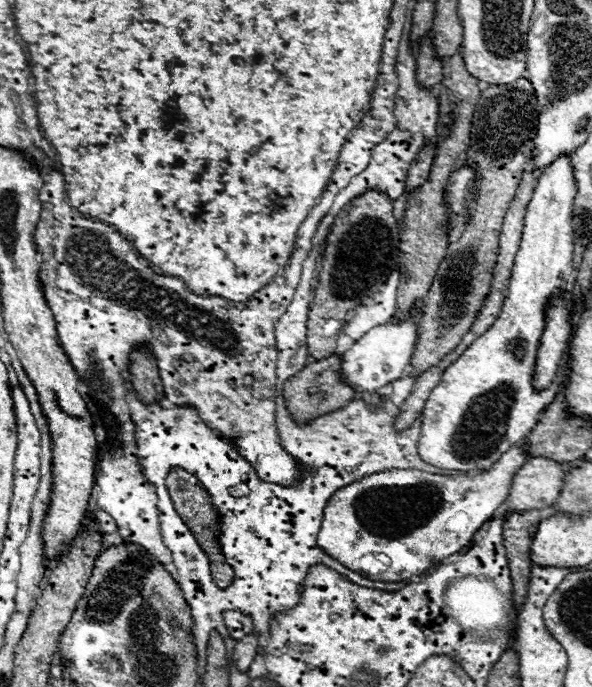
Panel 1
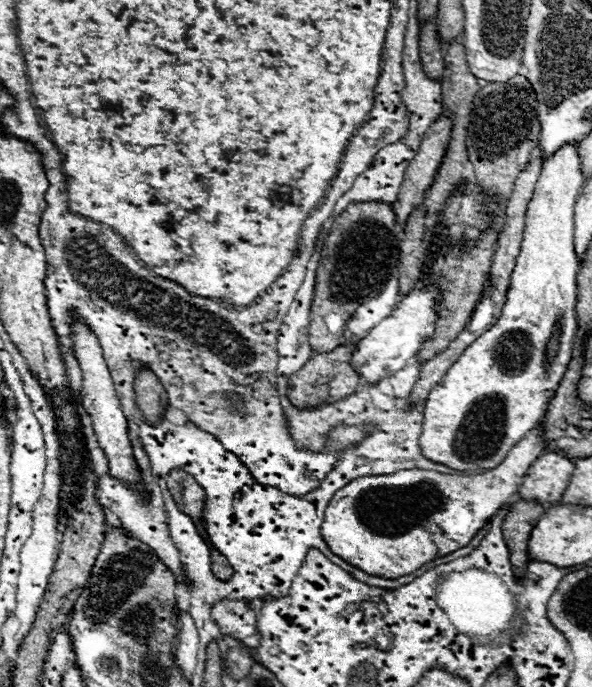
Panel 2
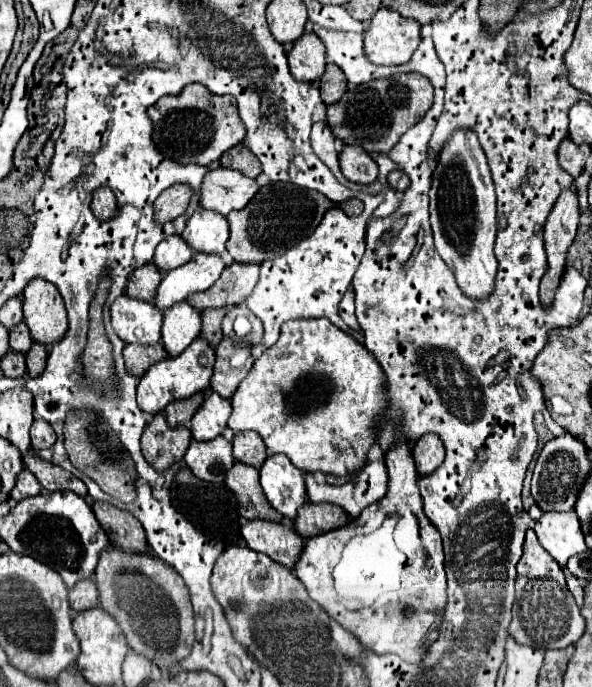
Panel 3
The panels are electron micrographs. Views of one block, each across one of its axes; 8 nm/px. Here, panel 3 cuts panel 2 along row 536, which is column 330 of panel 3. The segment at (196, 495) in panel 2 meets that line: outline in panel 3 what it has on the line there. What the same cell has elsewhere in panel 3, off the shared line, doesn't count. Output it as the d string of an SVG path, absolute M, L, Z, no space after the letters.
M272 184L260 188L256 198L252 198L252 202L244 210L233 210L226 216L230 224L230 240L226 244L226 250L236 262L262 264L264 260L284 254L302 238L308 238L332 206L334 204L320 192L294 184Z

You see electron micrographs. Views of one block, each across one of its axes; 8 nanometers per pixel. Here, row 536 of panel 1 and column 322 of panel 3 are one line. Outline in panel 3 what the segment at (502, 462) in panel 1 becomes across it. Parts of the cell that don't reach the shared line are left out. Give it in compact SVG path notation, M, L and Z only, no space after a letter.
M306 318L284 322L274 346L254 362L250 374L232 396L228 428L234 432L254 430L262 436L270 452L280 452L302 472L354 474L366 464L366 454L376 442L378 416L386 406L386 378L376 358L350 334L336 328L326 318Z

